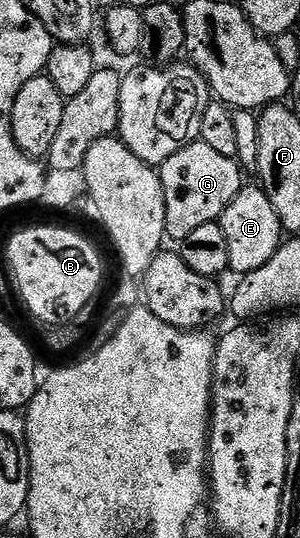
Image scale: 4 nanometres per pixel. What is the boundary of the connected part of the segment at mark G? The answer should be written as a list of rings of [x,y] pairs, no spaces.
[[[197,140],[185,146],[177,155],[169,155],[165,163],[158,166],[161,187],[165,195],[165,227],[167,228],[167,237],[175,240],[175,243],[181,243],[197,231],[197,227],[205,227],[205,223],[216,223],[222,217],[225,207],[233,203],[233,199],[243,190],[245,184],[244,170],[241,168],[238,160],[233,157],[220,155],[214,147],[209,147],[209,143]]]

